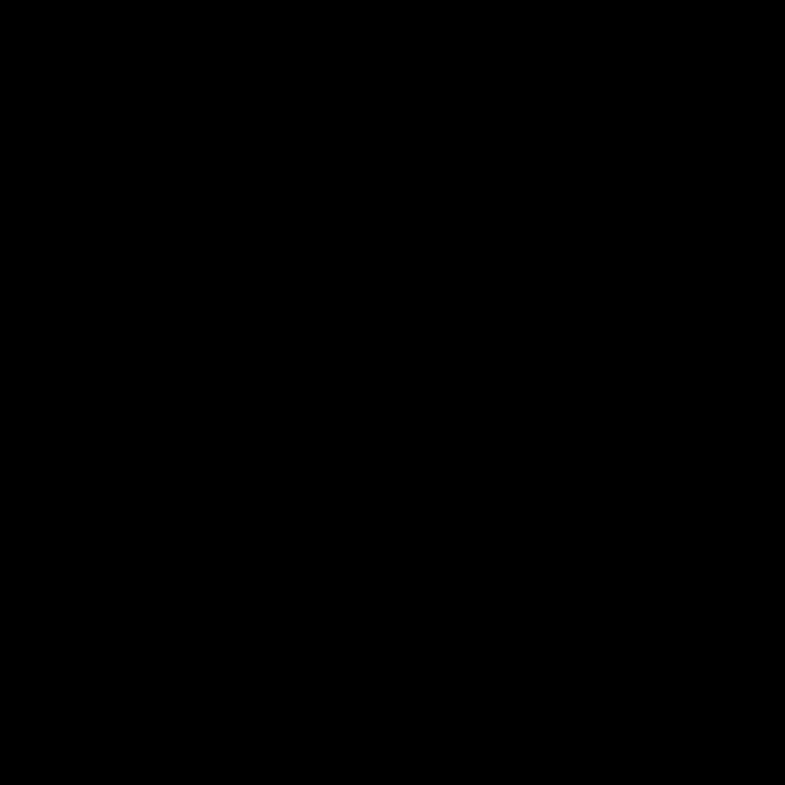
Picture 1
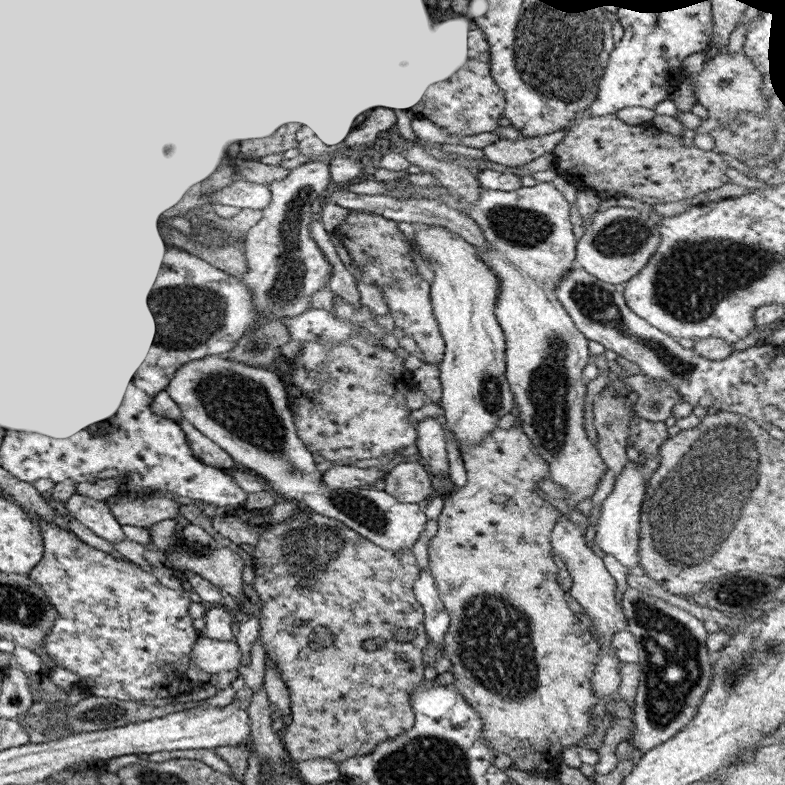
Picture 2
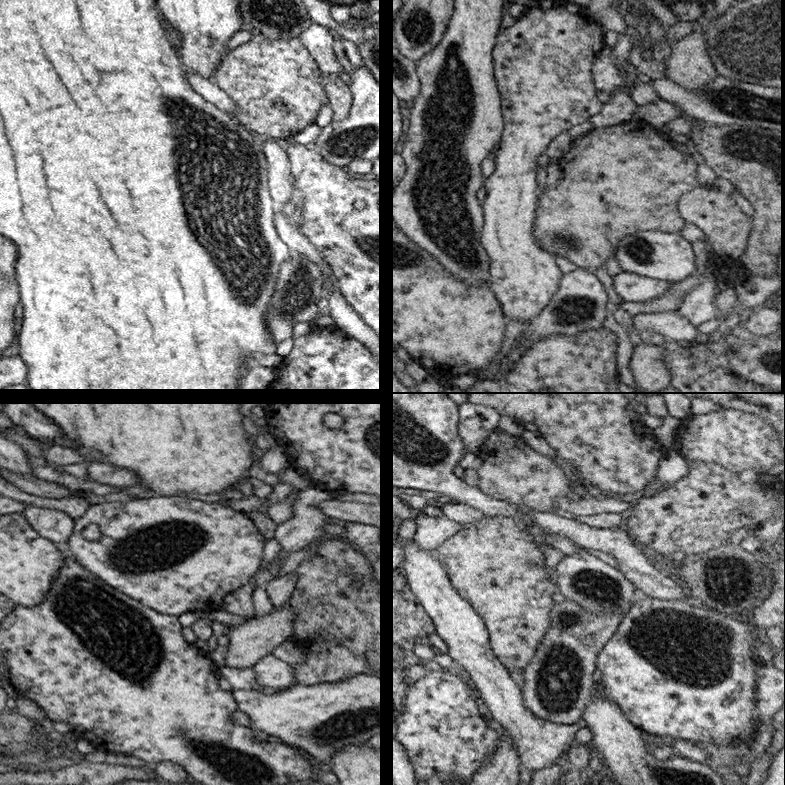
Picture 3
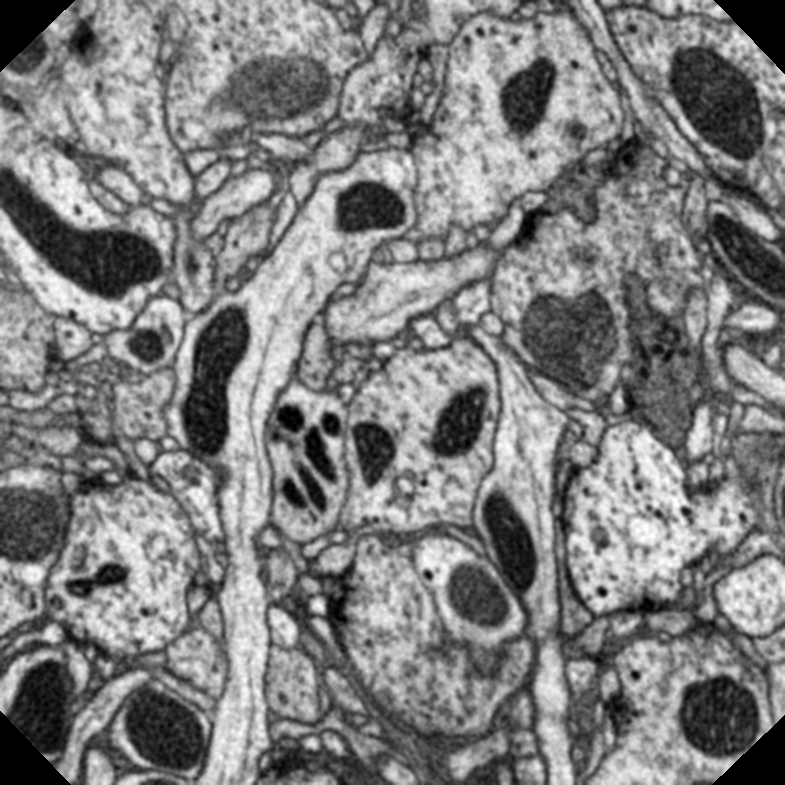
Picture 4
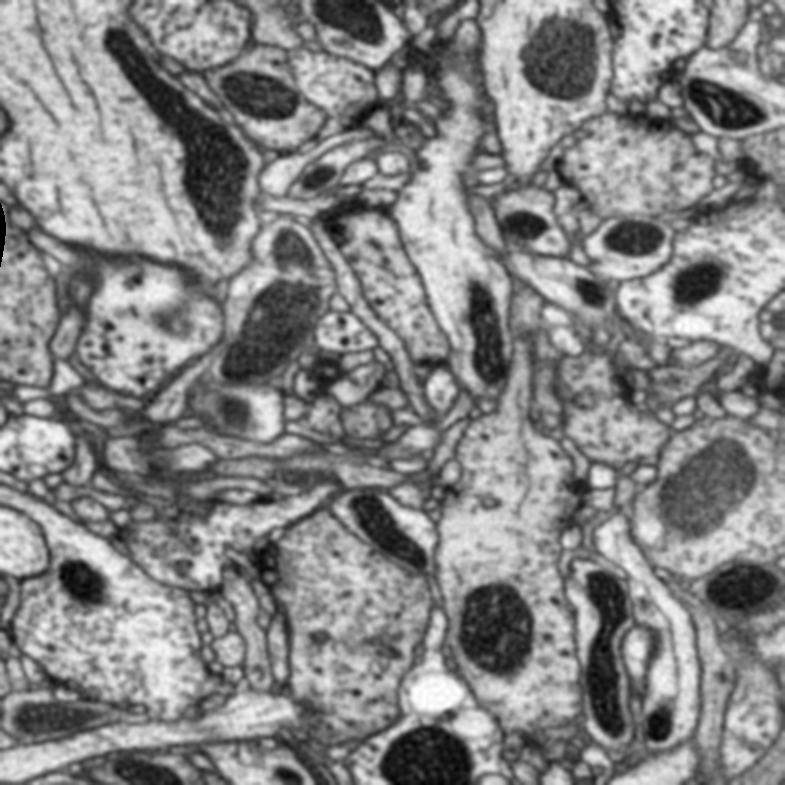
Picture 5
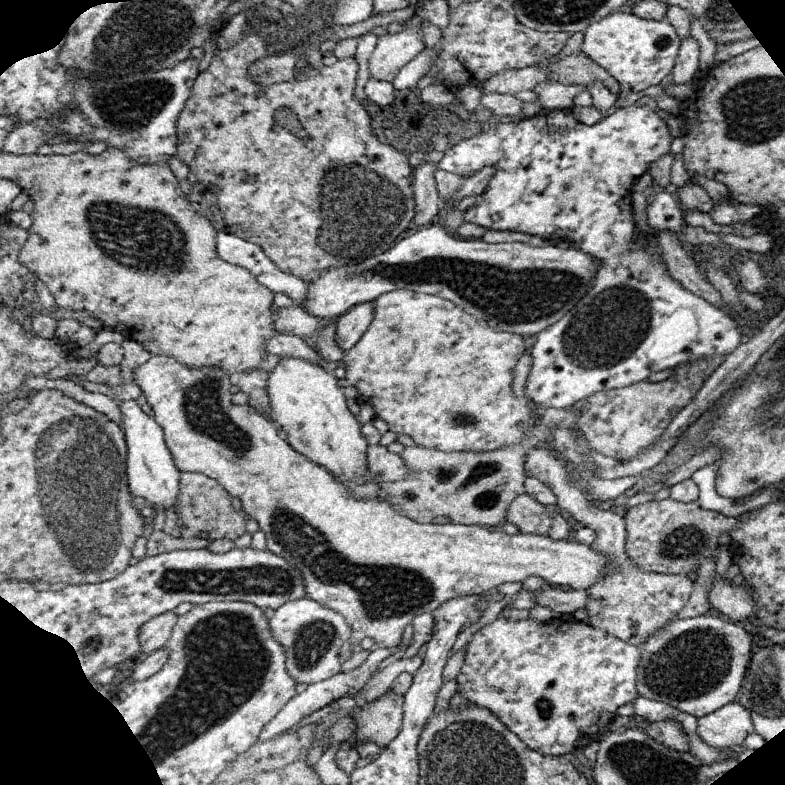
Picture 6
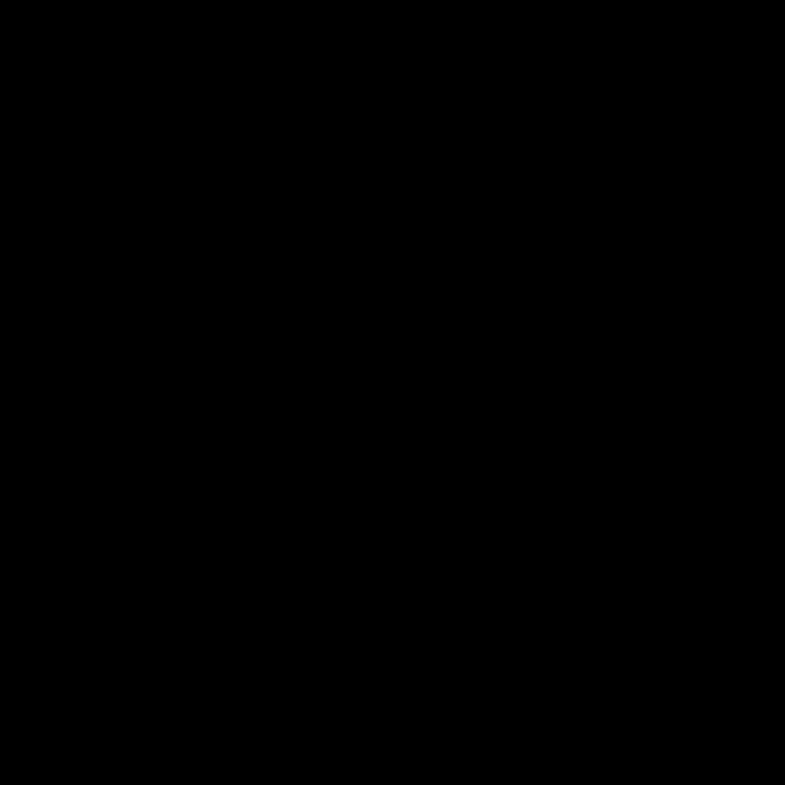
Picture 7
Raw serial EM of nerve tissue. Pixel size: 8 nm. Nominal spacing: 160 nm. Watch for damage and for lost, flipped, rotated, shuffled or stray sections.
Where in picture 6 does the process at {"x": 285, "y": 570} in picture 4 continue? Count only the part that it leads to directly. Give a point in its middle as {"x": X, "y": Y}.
{"x": 530, "y": 514}

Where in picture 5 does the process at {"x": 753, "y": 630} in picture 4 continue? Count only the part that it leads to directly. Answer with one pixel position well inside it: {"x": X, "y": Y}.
{"x": 12, "y": 543}

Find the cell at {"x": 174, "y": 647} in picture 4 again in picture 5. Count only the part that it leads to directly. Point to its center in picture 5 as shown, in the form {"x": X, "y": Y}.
{"x": 344, "y": 89}

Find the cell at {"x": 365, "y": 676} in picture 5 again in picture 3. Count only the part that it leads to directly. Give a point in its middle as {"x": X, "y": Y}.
{"x": 341, "y": 612}

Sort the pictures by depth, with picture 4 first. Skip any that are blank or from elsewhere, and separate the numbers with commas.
4, 6, 2, 5, 3

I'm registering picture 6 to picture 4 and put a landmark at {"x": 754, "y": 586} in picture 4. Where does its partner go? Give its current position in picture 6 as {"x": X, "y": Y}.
{"x": 627, "y": 57}

